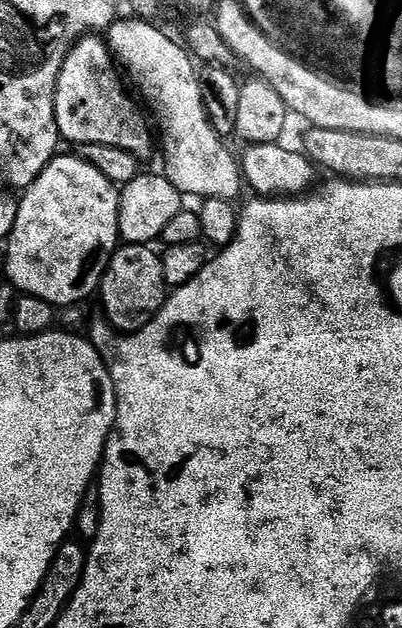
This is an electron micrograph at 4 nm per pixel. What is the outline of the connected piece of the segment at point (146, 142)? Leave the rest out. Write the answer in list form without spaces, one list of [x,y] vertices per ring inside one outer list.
[[[84,36],[72,43],[56,81],[54,112],[58,132],[65,143],[122,148],[135,158],[144,160],[152,150],[152,134],[139,108],[128,99],[116,70],[117,63],[103,37]]]

